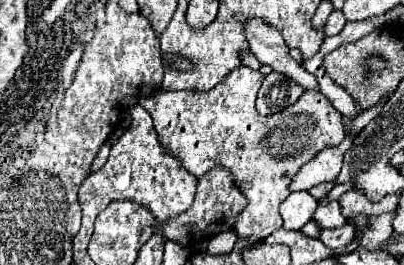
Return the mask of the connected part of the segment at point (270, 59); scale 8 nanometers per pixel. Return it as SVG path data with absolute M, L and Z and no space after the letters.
M251 18L245 32L251 52L261 64L269 64L275 72L291 78L305 90L317 90L317 78L289 56L289 48L275 28L263 24L259 18Z

